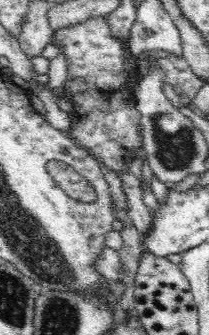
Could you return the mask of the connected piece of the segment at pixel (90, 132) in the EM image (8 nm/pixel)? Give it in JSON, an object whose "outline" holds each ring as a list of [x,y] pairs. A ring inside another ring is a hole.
{"outline":[[[94,16],[94,18],[88,18],[88,20],[84,20],[82,24],[76,24],[76,26],[72,26],[72,28],[62,28],[62,30],[55,30],[54,36],[54,46],[58,47],[62,53],[64,53],[64,57],[66,57],[67,63],[67,73],[68,73],[68,80],[66,80],[66,84],[64,84],[64,92],[66,92],[70,104],[72,104],[72,111],[69,112],[70,114],[70,128],[65,130],[70,134],[71,141],[78,147],[82,148],[84,151],[88,152],[88,155],[100,165],[100,167],[106,166],[119,175],[120,172],[124,172],[128,170],[130,161],[135,158],[135,151],[137,148],[142,146],[142,130],[140,129],[139,119],[141,118],[141,114],[136,110],[136,107],[132,106],[132,99],[130,98],[130,87],[131,84],[127,83],[127,76],[126,76],[126,64],[132,64],[132,62],[128,62],[127,55],[125,54],[126,46],[121,44],[112,34],[112,30],[110,26],[107,24],[107,21],[102,16]],[[115,83],[121,83],[121,88],[118,90],[100,90],[100,88],[114,88]]]}

